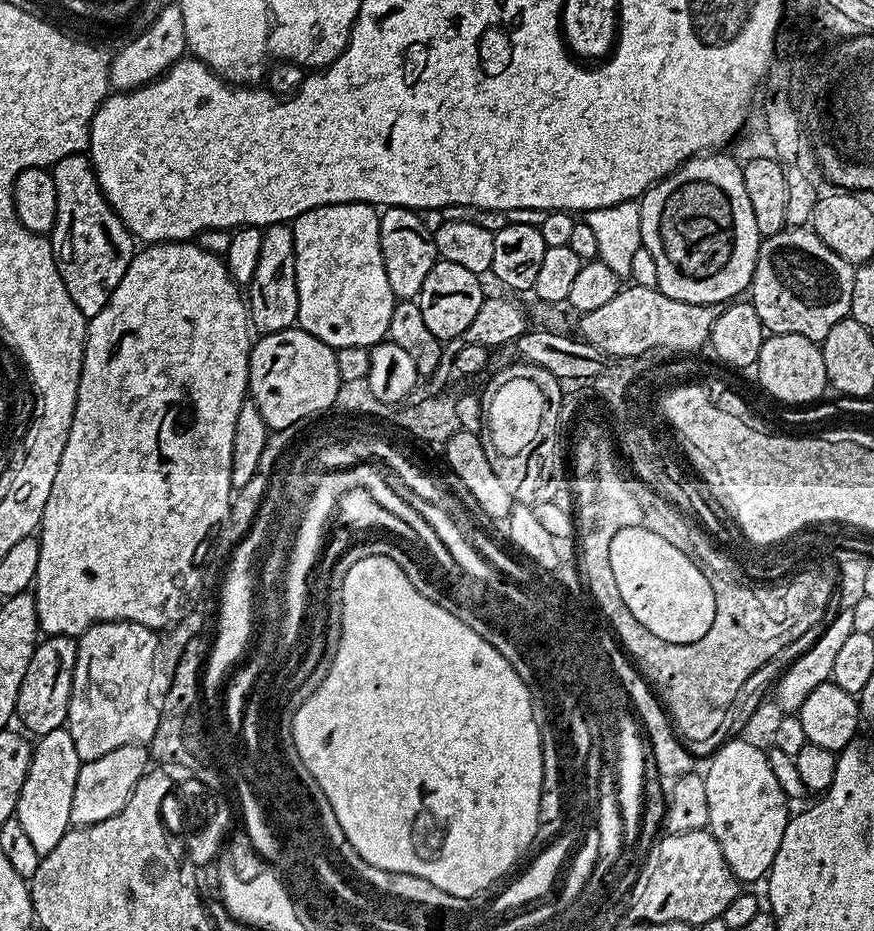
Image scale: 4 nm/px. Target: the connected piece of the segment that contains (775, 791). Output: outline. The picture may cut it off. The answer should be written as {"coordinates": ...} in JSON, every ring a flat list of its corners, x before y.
{"coordinates":[[729,739,711,753,708,772,703,773,706,803,710,805,708,828,737,880,763,881,772,868,778,846,782,846,782,834,786,834,790,819,790,801,782,786,778,786,774,770,770,770,767,751,748,740,736,739]]}

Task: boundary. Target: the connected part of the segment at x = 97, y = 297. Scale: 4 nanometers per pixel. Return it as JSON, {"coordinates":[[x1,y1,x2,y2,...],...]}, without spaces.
{"coordinates":[[87,155,62,158,51,165,50,171,58,190,56,221,50,233,56,269,62,274,70,298,74,298,74,306,91,318,101,312,118,282,122,282,122,274,126,274,126,266,130,266,138,244,100,191]]}

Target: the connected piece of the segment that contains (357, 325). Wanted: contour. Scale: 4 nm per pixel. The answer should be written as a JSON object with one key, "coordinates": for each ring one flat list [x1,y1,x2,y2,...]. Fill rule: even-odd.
{"coordinates":[[331,204,306,210,290,224,294,234,294,254,296,255,296,277,298,278,298,321,299,327,305,328,314,338,326,342,331,348,358,346,371,349,387,337,390,326,390,314,396,305,396,296,390,290,390,282,386,282,386,266,382,262,380,249,380,212,371,204]]}

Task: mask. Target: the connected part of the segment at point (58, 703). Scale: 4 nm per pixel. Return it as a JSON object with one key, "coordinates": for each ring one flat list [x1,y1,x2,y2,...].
{"coordinates":[[50,636,36,645,26,678,22,678,22,690,18,690,15,715,17,721,21,720,29,728,27,731,33,737,39,738,50,734,50,730,65,727,74,682,76,650,77,641,71,636]]}

